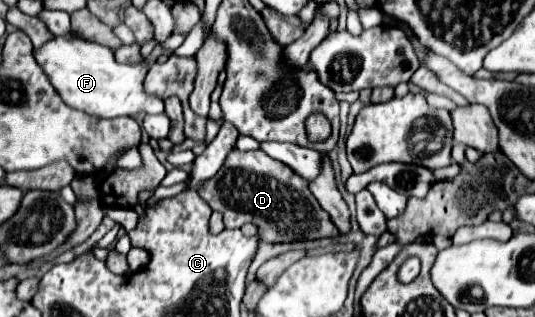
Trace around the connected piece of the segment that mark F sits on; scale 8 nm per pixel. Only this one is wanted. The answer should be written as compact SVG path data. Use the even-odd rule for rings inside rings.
M65 34L45 42L39 50L33 50L33 54L35 60L39 60L43 72L47 72L49 82L55 86L63 102L71 108L95 114L97 118L117 118L139 112L161 114L165 108L163 100L147 96L143 90L145 62L135 66L119 64L107 46L83 40L75 34Z

